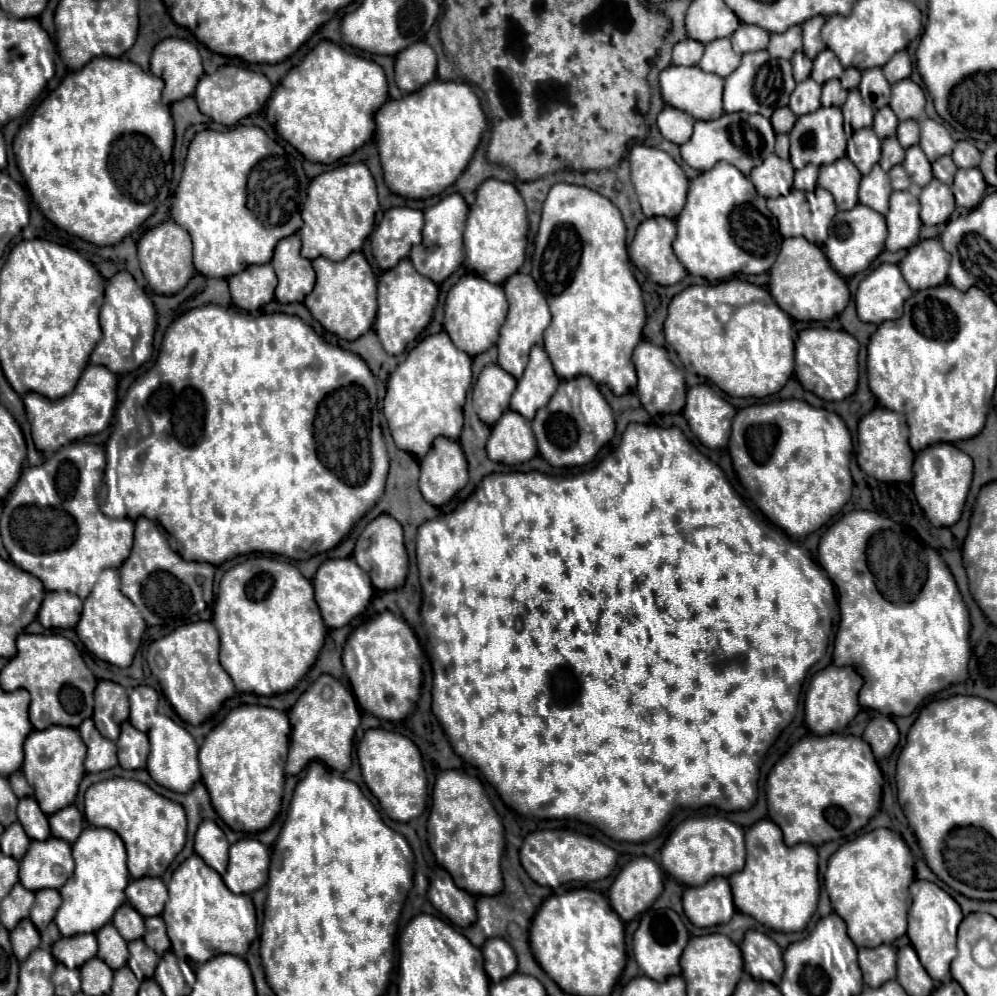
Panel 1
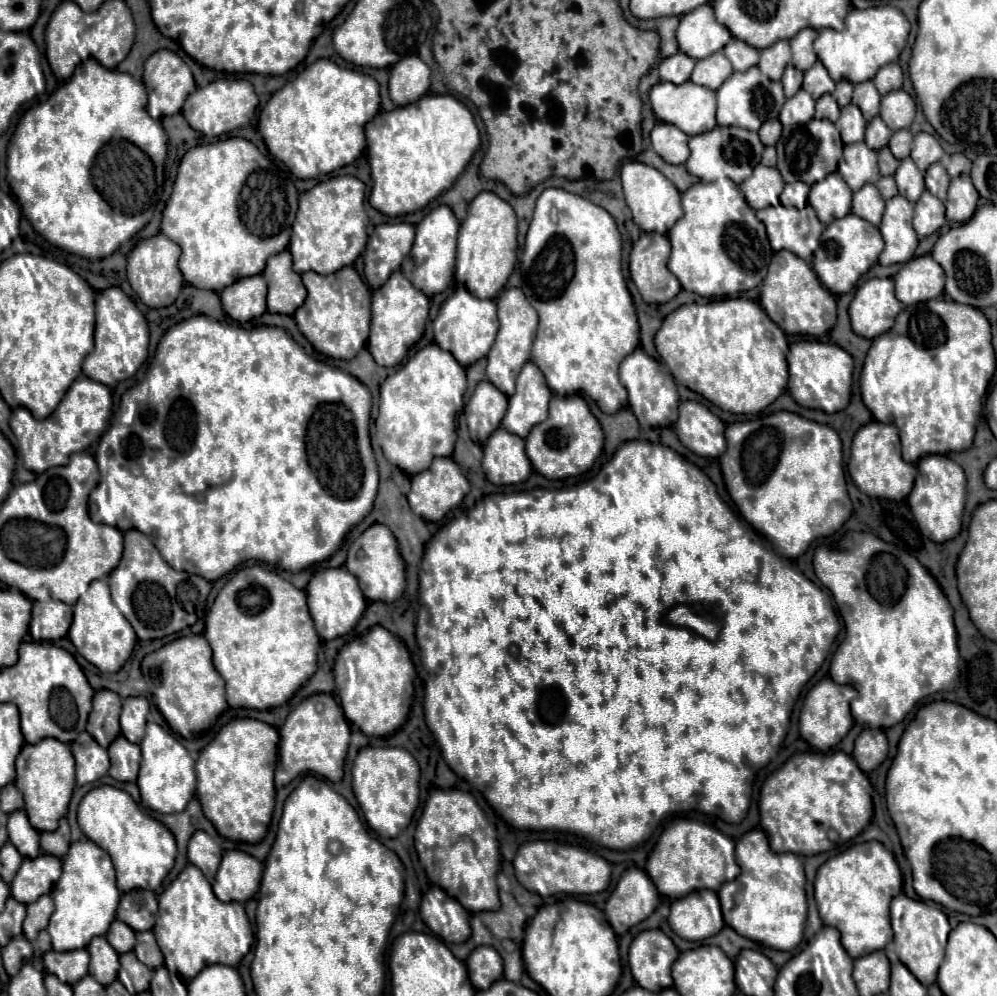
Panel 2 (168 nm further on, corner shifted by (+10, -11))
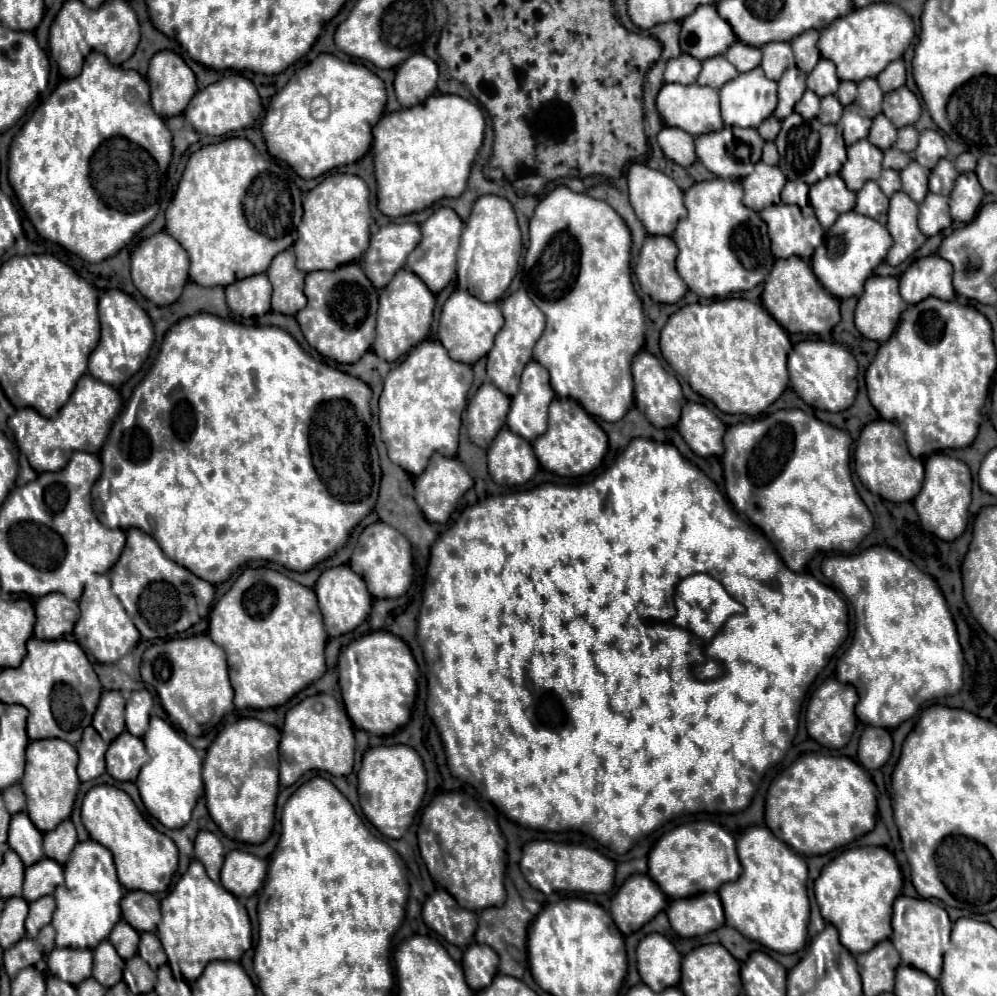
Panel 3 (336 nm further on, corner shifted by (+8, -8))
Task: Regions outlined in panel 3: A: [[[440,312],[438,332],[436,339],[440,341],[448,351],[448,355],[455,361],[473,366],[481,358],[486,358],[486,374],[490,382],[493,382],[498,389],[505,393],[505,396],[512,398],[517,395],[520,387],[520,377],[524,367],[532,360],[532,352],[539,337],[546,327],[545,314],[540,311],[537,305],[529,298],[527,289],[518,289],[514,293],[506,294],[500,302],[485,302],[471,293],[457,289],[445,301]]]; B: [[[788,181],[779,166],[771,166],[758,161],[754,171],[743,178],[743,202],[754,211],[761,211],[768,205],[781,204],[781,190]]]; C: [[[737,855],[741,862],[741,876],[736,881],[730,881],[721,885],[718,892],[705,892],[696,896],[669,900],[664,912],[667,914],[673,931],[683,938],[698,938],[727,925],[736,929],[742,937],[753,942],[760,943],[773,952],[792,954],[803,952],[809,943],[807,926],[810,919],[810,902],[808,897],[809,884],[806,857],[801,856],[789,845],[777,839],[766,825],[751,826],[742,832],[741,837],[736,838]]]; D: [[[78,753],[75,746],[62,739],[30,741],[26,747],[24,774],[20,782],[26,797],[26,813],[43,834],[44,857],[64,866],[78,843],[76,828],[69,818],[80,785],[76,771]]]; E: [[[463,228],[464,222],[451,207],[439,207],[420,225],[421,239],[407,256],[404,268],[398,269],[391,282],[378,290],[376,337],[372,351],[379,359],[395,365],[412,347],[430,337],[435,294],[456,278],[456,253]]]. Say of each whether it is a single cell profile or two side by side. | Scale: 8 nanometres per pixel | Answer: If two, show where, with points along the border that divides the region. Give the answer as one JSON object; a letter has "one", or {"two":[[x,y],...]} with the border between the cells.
{"A":{"two":[[498,302],[503,324],[493,337],[493,344],[486,357]]},"B":"one","C":{"two":[[718,892],[722,908],[725,924]]},"D":{"two":[[68,818],[64,818],[54,828],[43,834]]},"E":{"two":[[404,268],[412,270],[434,294]]}}

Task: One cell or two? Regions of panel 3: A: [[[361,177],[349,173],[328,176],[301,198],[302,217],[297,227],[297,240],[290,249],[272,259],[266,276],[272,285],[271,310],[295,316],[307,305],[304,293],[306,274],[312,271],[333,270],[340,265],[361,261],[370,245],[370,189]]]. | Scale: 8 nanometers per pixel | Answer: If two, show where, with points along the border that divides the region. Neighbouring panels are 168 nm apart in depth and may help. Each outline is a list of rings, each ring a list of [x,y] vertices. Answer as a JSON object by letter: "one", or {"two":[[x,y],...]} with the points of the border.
{"A":{"two":[[292,248],[295,265],[305,274]]}}

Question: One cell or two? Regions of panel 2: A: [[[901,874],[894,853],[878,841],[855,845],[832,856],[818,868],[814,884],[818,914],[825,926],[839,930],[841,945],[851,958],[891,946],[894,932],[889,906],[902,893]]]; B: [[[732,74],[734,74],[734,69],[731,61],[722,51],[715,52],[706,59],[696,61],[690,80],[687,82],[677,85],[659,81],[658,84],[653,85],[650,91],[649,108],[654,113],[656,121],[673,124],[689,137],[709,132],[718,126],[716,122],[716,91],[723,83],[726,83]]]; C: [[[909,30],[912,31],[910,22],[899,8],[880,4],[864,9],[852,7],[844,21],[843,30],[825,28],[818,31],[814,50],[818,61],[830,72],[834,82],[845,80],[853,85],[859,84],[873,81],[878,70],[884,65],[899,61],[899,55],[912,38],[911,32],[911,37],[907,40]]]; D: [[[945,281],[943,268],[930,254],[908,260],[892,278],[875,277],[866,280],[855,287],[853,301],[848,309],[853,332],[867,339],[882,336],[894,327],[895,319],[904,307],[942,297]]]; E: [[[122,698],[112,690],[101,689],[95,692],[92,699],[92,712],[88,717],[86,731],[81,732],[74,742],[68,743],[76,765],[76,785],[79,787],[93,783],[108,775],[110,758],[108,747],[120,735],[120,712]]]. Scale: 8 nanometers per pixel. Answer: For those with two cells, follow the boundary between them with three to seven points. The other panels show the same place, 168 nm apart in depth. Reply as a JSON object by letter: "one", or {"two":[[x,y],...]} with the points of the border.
{"A":"one","B":{"two":[[689,80],[702,85],[715,91]]},"C":"one","D":{"two":[[892,278],[894,294],[904,306]]},"E":{"two":[[86,732],[102,747],[107,749]]}}

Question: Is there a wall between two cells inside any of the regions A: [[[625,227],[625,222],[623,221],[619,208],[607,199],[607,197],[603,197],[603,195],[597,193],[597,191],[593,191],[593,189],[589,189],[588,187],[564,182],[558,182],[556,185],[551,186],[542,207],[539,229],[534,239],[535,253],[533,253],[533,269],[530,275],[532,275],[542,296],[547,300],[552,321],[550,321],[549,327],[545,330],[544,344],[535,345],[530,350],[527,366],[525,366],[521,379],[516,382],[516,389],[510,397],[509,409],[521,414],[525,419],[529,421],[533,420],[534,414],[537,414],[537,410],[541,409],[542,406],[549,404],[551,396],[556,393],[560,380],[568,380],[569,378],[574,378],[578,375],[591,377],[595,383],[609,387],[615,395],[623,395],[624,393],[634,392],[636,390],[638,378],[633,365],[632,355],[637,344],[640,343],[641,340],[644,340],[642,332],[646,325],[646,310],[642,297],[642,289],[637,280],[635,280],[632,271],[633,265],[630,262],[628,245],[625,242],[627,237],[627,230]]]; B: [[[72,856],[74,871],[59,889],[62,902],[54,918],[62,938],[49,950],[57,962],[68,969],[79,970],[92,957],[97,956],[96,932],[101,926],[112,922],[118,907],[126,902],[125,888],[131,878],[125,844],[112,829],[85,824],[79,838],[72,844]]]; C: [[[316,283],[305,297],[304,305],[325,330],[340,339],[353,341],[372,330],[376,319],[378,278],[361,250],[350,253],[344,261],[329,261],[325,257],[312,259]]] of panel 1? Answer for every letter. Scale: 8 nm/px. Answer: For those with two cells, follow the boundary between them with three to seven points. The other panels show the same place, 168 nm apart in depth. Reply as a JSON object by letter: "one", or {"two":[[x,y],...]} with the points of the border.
{"A":{"two":[[543,345],[554,373],[560,379]]},"B":{"two":[[95,934],[93,932],[85,932],[67,937],[62,936]]},"C":"one"}

